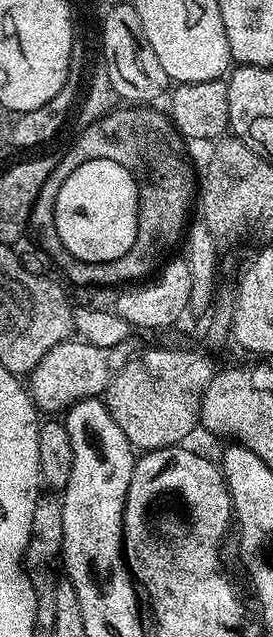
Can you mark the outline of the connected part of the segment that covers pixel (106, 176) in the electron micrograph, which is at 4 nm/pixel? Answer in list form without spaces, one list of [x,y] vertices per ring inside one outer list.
[[[87,160],[87,164],[79,164],[59,191],[59,200],[55,200],[55,230],[59,232],[59,240],[79,260],[111,261],[121,258],[133,247],[137,239],[137,181],[132,171],[121,167],[112,160]]]

